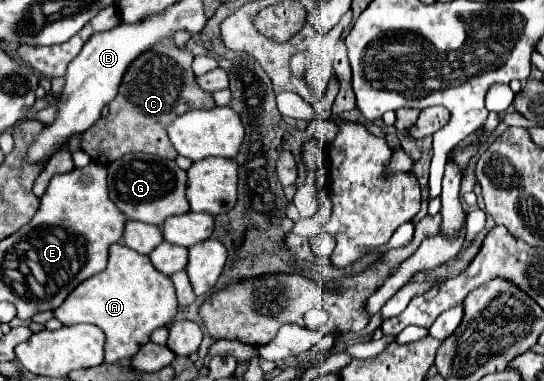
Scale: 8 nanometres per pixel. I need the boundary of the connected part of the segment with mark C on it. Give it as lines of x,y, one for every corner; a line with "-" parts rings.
157,44
157,48
151,48
139,56
129,68
129,74
125,74
119,94
109,104
109,114
97,120
97,124
83,134
81,150
87,152
93,162
105,166
129,152
145,152
175,160
177,150
173,150
173,144
167,136
167,126
189,110
215,108
213,96
199,88
191,62
193,54
189,50
165,44

